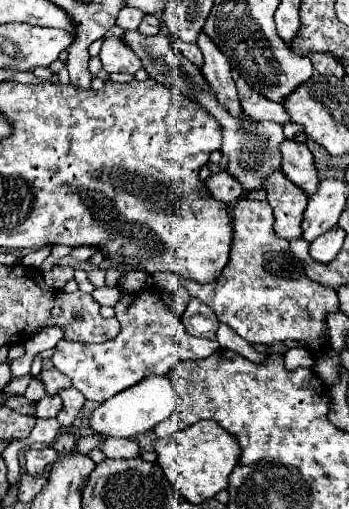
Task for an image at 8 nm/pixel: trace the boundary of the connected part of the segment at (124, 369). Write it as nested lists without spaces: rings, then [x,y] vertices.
[[[146,288],[132,292],[132,296],[124,294],[114,309],[115,317],[121,325],[120,334],[114,340],[102,344],[86,344],[62,338],[50,358],[56,370],[72,378],[74,388],[78,388],[86,400],[104,402],[114,394],[136,386],[148,376],[168,374],[180,360],[208,358],[212,352],[220,350],[216,340],[196,338],[186,332],[182,324],[186,300],[166,288]]]

